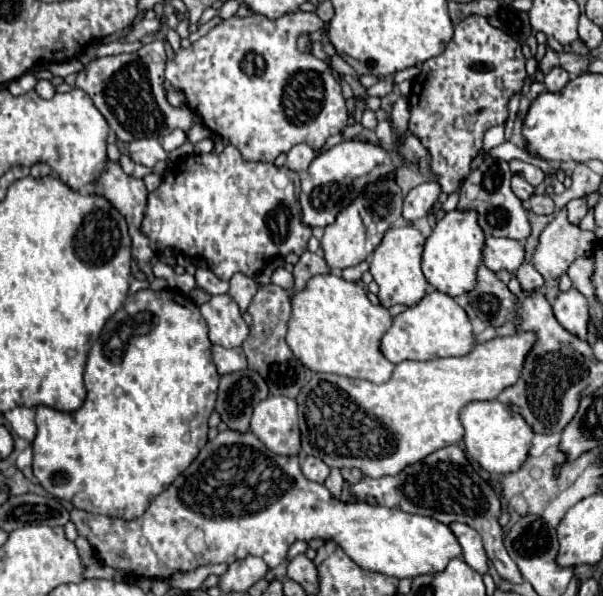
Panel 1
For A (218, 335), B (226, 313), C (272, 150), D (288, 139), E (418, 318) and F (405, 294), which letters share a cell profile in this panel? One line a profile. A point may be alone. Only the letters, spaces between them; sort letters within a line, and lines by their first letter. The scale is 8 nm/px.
A B
C D
E
F

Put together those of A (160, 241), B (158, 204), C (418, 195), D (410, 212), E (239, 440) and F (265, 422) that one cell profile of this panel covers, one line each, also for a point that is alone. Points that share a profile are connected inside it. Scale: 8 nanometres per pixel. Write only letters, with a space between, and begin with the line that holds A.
A B
C D
E
F

